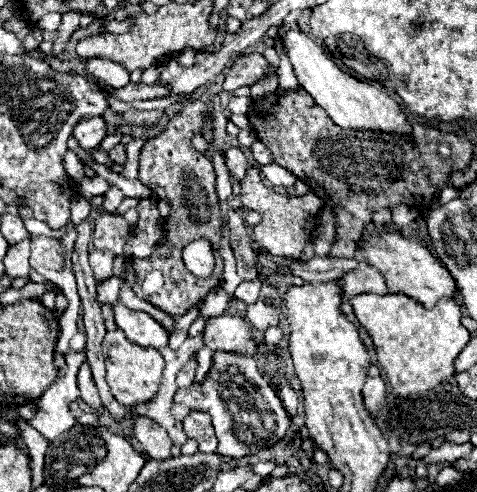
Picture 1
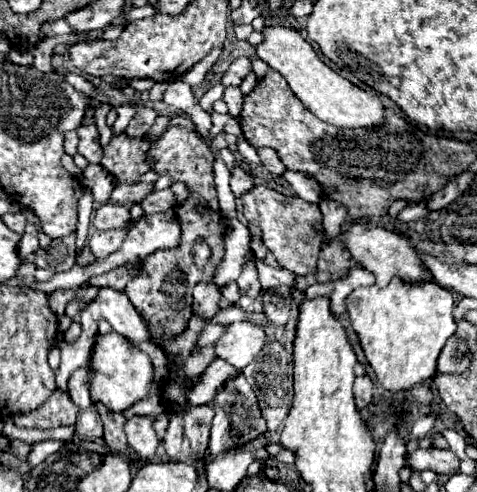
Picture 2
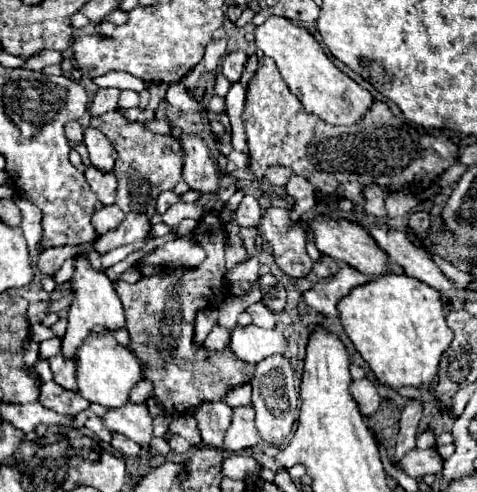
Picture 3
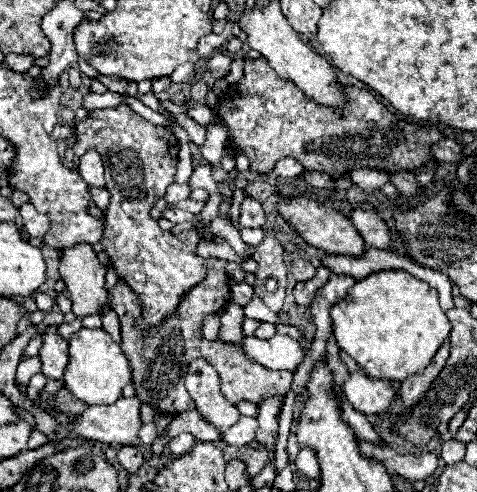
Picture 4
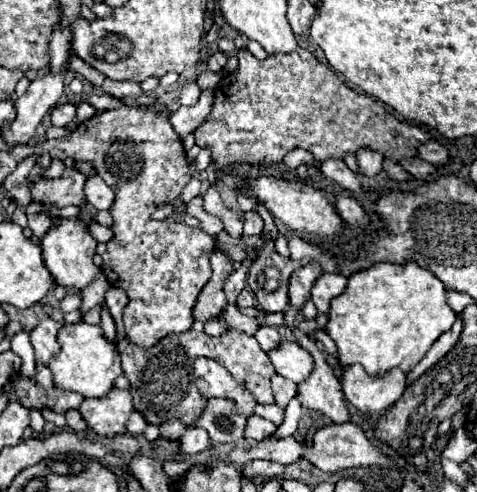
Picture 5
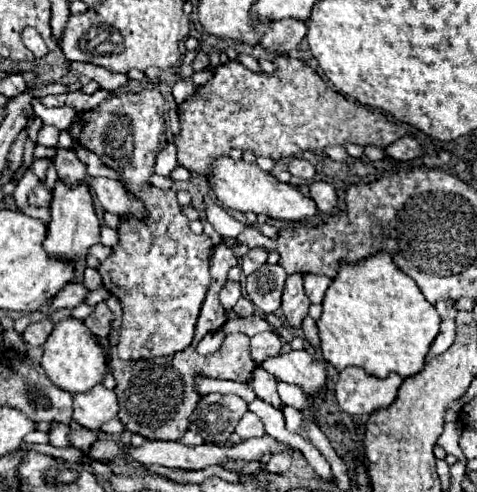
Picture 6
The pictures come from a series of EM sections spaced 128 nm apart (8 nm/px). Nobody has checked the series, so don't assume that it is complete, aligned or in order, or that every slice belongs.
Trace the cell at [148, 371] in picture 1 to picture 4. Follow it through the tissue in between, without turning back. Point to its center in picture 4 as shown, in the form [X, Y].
[97, 372]

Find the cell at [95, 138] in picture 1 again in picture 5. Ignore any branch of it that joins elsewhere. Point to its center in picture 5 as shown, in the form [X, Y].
[100, 196]

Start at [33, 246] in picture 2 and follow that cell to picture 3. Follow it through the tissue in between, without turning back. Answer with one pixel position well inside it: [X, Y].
[31, 217]

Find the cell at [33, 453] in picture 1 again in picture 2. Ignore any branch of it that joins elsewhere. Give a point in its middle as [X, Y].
[40, 451]

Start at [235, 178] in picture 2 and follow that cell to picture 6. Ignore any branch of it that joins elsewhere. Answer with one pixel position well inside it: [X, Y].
[438, 230]

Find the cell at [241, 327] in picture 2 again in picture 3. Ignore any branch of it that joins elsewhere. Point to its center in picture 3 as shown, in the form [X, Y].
[251, 344]

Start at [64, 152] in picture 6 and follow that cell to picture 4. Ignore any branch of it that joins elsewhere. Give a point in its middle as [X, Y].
[26, 115]

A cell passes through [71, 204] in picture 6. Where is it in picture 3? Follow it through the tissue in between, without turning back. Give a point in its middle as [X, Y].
[95, 304]

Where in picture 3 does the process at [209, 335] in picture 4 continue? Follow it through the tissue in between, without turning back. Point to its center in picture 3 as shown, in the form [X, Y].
[206, 321]

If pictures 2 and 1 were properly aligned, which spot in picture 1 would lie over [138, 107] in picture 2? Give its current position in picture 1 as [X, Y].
[134, 105]

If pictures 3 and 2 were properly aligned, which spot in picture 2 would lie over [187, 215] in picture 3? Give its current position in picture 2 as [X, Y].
[178, 199]

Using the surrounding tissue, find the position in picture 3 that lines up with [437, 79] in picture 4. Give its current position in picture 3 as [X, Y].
[435, 81]

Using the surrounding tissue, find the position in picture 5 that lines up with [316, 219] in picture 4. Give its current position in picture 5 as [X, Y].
[316, 214]

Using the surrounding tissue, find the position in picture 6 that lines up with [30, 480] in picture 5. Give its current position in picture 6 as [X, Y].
[29, 484]

